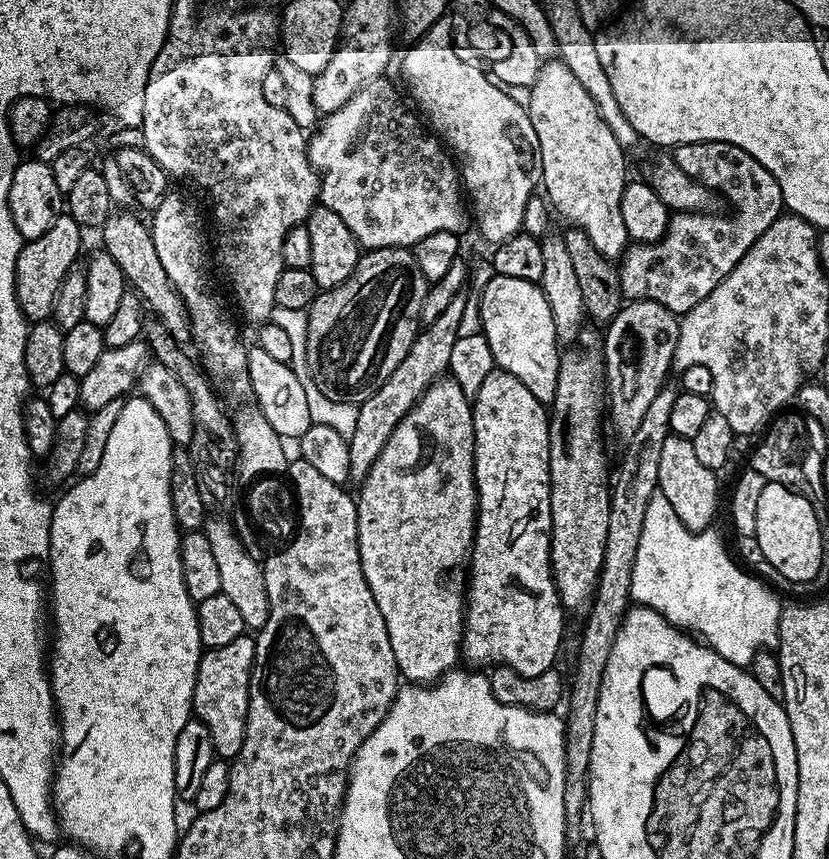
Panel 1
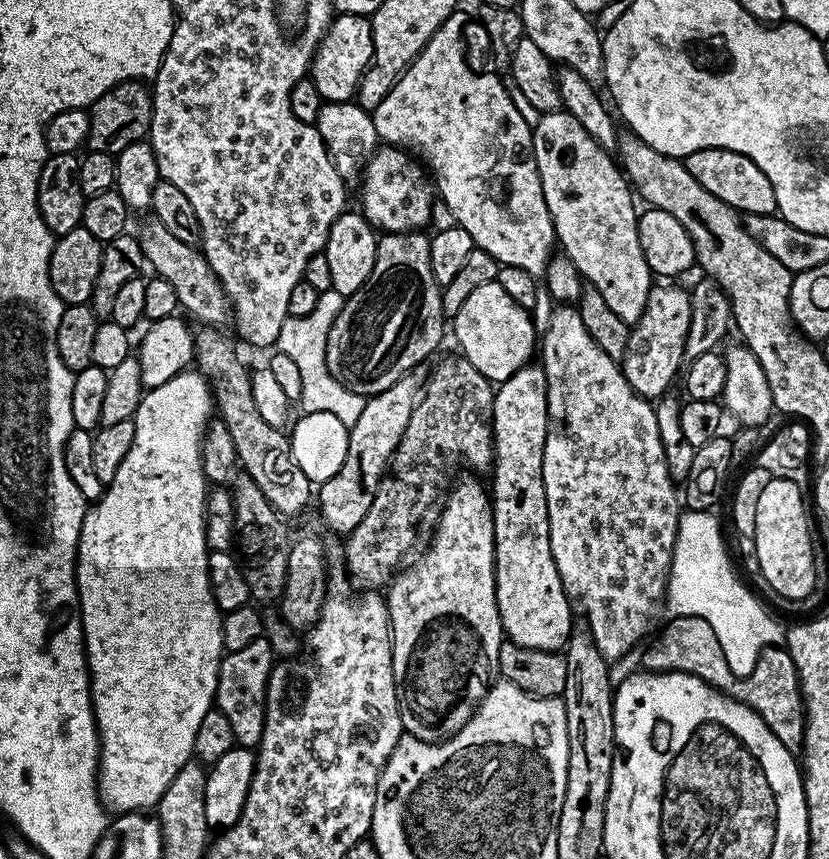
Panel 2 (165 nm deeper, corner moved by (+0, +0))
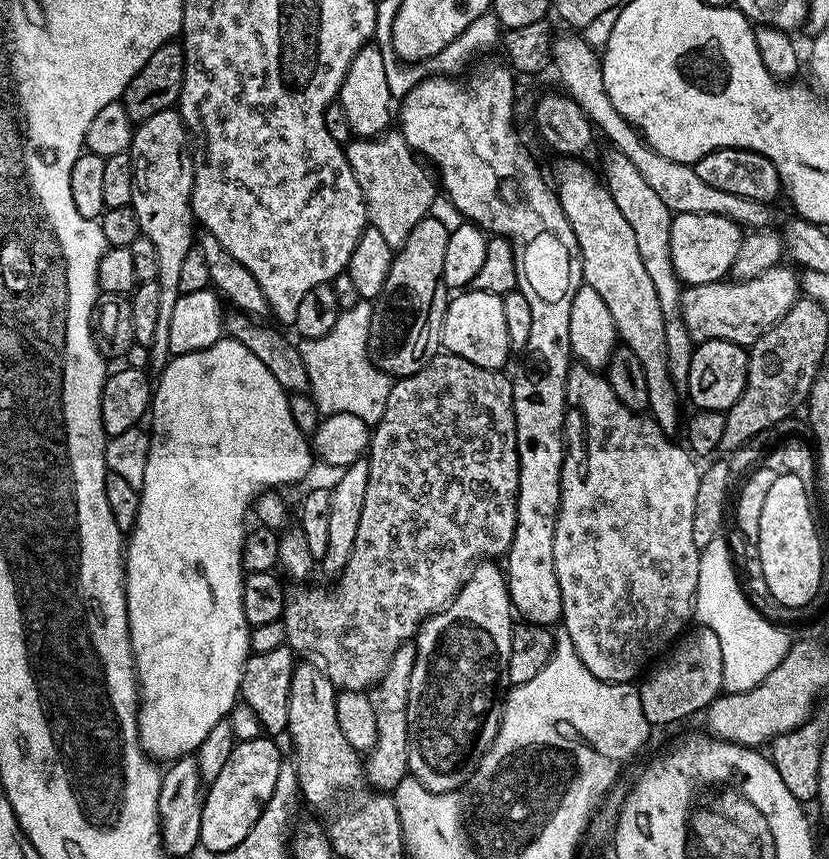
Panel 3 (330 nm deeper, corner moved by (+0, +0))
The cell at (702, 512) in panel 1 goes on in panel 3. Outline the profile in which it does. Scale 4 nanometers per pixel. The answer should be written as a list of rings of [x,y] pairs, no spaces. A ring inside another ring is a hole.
[[[608,150],[604,156],[602,178],[610,198],[614,198],[614,206],[622,210],[622,218],[626,218],[626,222],[630,222],[630,230],[634,230],[634,239],[638,246],[638,254],[642,257],[642,266],[650,277],[650,282],[654,282],[654,291],[658,294],[658,306],[662,306],[666,330],[666,362],[670,366],[672,381],[677,392],[687,393],[690,362],[694,351],[694,333],[686,330],[686,322],[680,313],[682,285],[674,270],[674,262],[670,262],[670,226],[674,213],[662,203],[662,198],[658,198],[658,194],[654,194],[654,189],[643,180],[642,174],[638,174],[634,162],[630,162],[626,154]]]

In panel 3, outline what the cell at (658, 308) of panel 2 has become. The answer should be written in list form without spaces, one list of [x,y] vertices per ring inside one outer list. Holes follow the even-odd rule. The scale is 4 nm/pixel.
[[[784,267],[771,268],[766,270],[766,274],[758,274],[758,278],[749,280],[735,282],[715,280],[709,284],[687,285],[680,294],[680,313],[686,322],[686,330],[694,334],[704,332],[702,334],[704,340],[734,340],[741,346],[751,346],[754,342],[758,342],[758,338],[762,338],[762,334],[766,334],[766,330],[770,330],[770,326],[778,323],[794,307],[797,300],[801,299],[801,277],[797,269]]]

